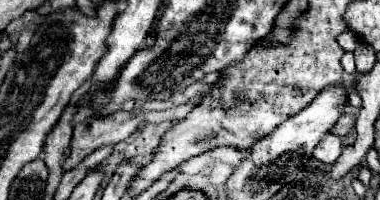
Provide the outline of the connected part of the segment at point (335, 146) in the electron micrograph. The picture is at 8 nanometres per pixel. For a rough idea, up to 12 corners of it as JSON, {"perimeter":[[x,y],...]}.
{"perimeter":[[328,134],[316,148],[314,158],[326,164],[338,160],[342,138]]}

